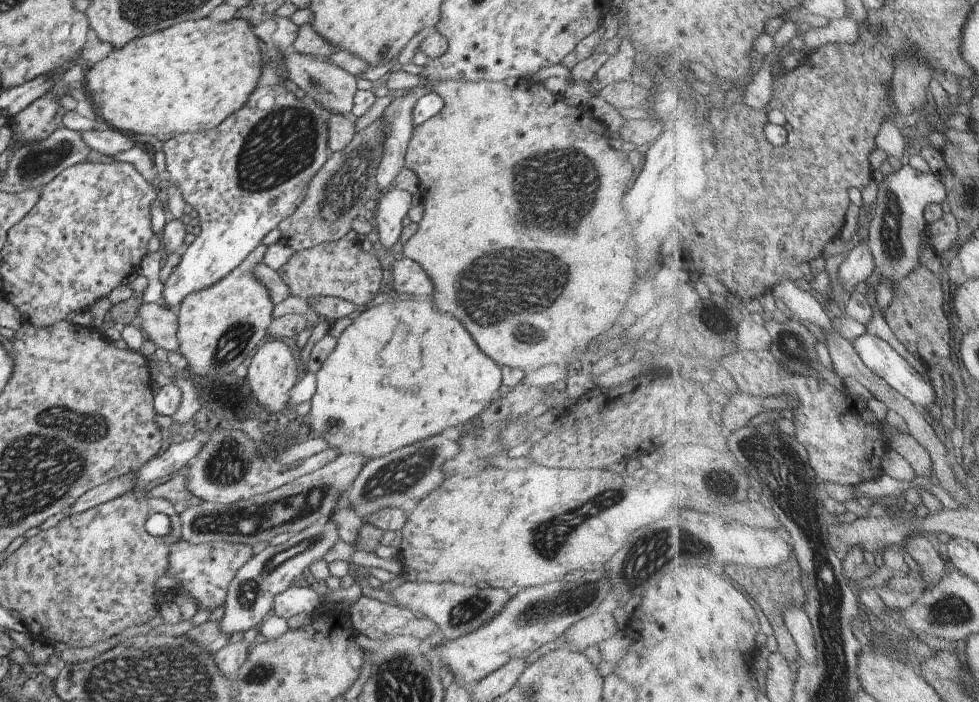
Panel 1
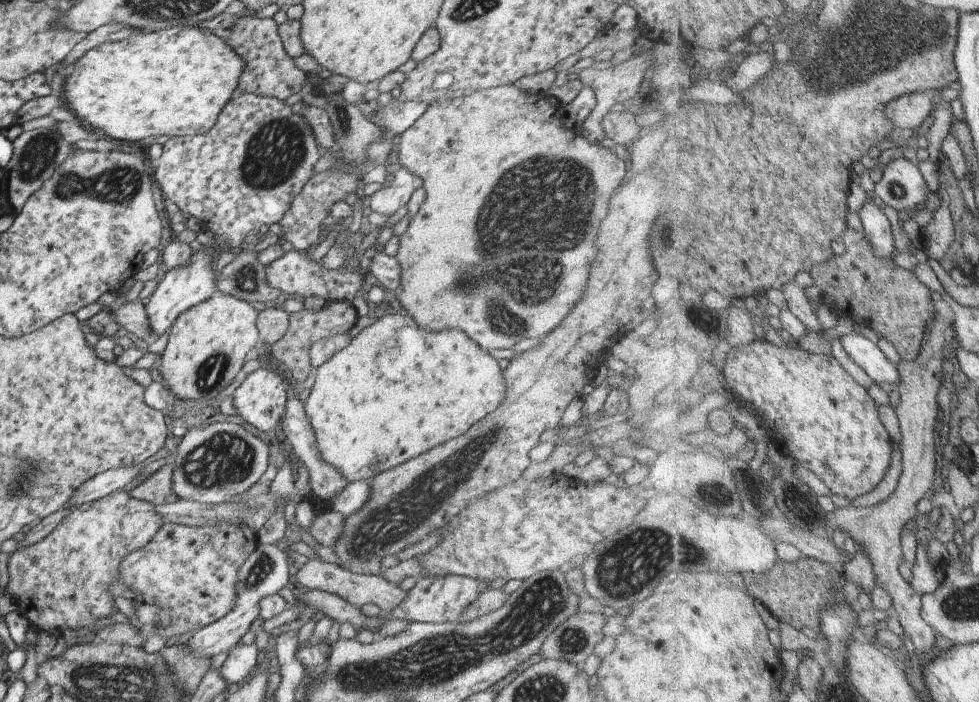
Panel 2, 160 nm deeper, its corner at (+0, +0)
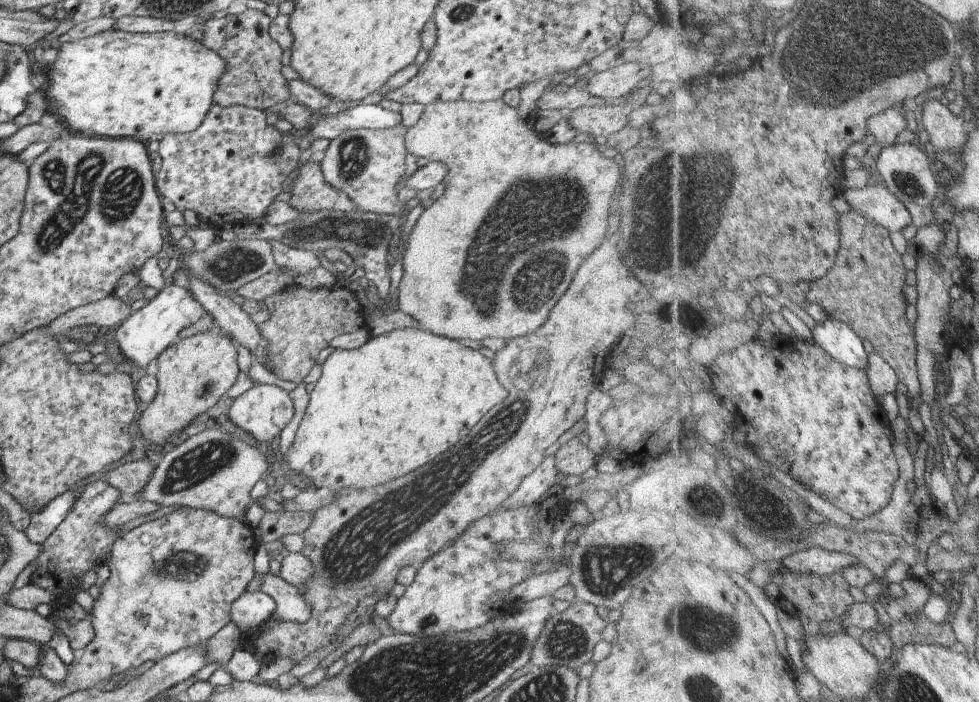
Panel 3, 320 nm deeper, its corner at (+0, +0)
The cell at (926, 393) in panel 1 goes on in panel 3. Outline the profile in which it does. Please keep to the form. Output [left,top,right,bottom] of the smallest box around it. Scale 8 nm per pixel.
[811,316,868,370]

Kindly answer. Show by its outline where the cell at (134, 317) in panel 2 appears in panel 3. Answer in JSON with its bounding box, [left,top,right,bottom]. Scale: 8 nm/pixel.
[42,296,132,335]

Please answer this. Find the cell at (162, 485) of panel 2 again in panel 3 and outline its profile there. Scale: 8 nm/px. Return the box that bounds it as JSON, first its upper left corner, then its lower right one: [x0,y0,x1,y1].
[106,457,155,503]

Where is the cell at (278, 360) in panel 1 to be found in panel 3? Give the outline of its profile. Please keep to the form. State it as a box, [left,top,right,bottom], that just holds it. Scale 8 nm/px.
[227,384,293,443]

